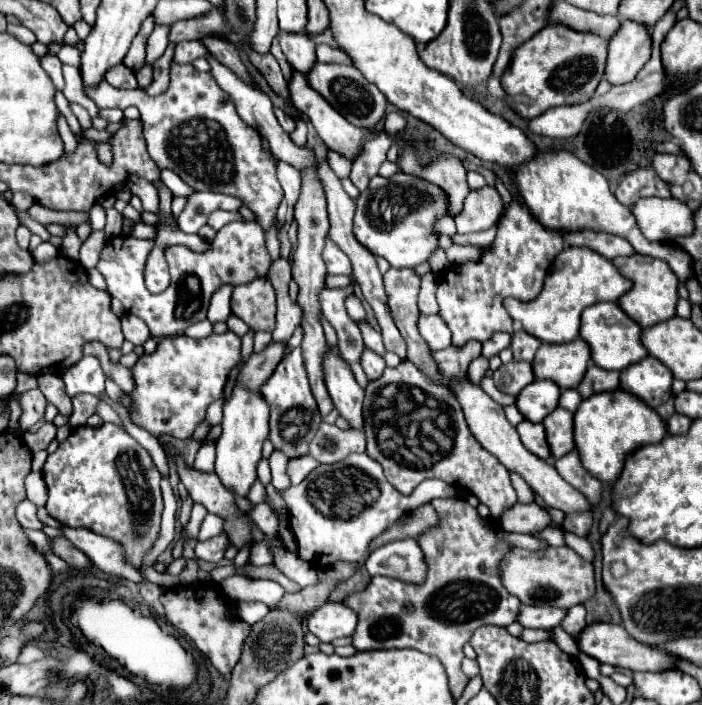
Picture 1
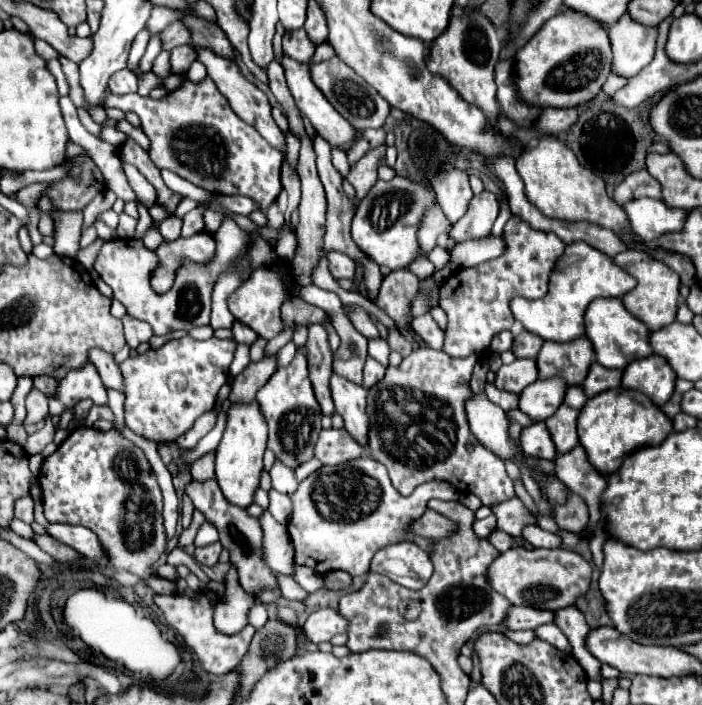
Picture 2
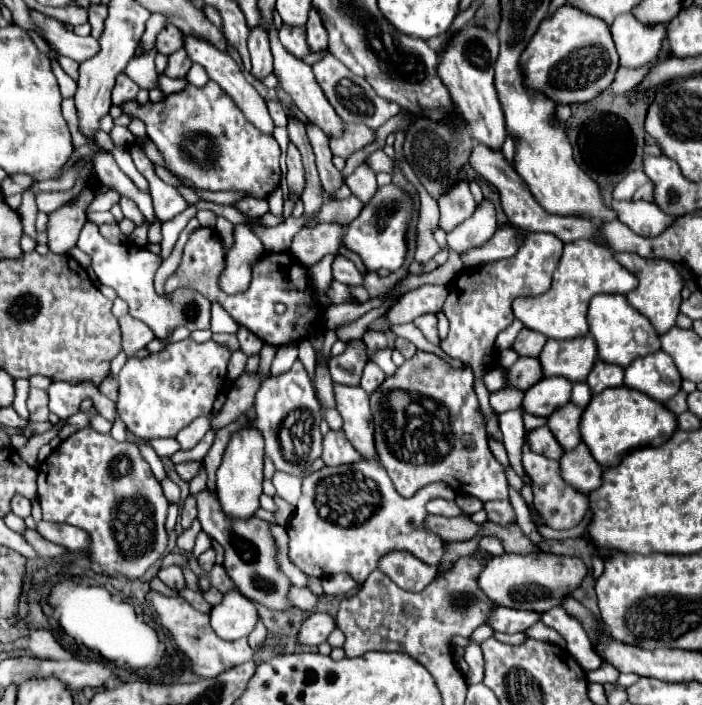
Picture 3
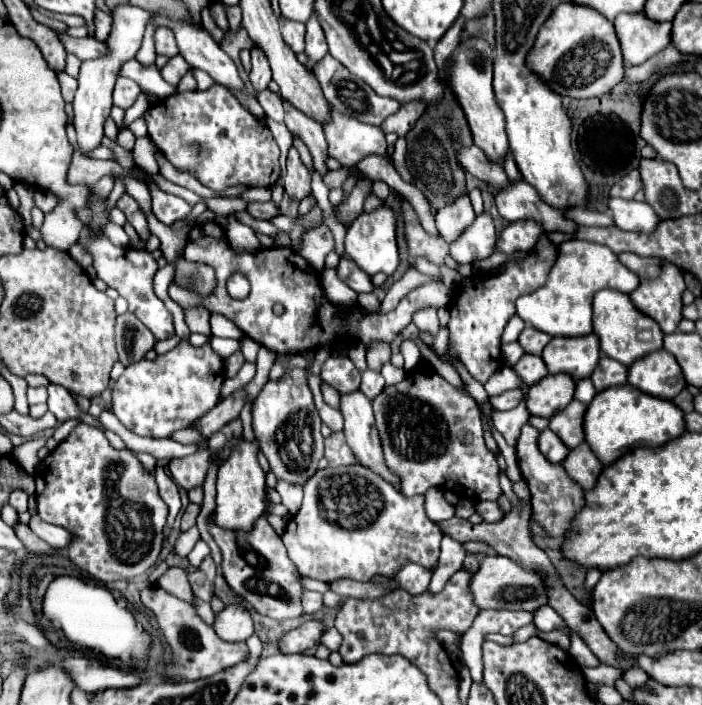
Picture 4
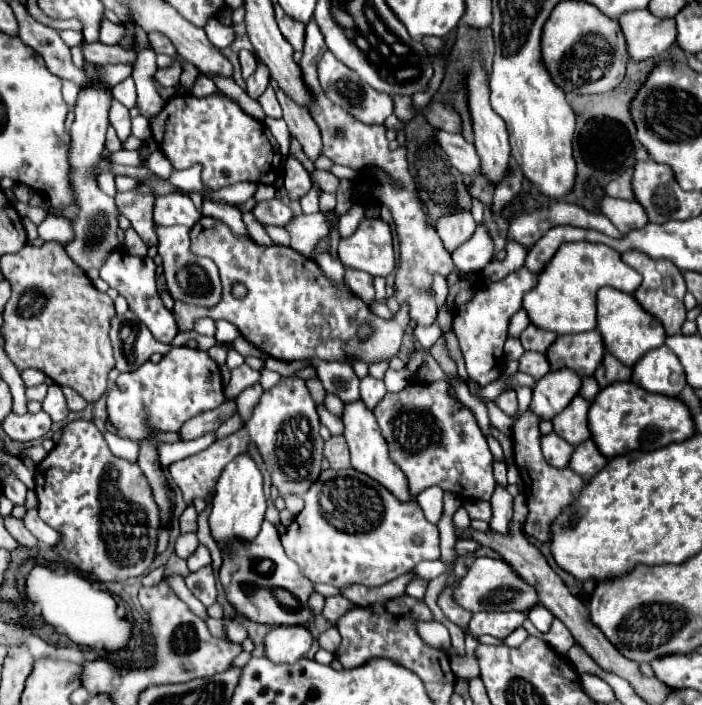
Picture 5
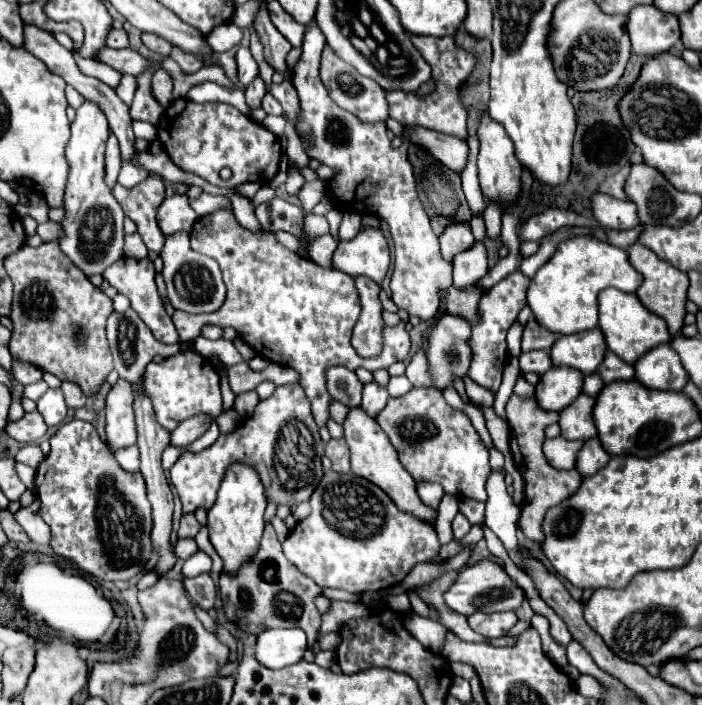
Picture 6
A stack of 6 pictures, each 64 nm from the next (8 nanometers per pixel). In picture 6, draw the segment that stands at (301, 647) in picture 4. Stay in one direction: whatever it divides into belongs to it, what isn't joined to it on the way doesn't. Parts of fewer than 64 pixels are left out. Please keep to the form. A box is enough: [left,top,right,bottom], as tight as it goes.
[254,628,306,668]

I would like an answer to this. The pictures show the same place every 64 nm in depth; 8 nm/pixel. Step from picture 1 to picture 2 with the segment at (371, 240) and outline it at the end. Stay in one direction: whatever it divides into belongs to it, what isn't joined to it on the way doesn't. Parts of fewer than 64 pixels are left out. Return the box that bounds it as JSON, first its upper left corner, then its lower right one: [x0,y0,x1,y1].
[352,178,434,270]

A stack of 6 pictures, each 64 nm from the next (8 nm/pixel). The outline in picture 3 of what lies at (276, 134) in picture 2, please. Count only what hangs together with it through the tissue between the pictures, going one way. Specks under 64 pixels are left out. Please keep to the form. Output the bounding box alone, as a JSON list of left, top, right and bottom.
[184,34,274,134]

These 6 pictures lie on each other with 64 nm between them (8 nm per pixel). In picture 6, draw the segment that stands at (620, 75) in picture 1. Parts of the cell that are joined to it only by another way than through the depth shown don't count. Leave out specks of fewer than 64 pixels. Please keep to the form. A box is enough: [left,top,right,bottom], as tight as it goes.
[628,4,680,56]

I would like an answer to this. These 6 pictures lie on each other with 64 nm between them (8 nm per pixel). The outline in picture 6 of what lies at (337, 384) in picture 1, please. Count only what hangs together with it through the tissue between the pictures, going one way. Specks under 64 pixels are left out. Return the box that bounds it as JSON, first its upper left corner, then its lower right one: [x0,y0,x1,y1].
[344,408,438,524]

